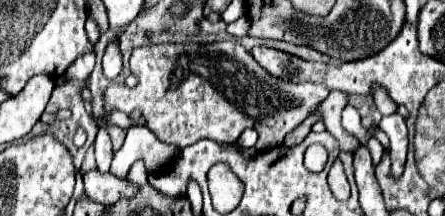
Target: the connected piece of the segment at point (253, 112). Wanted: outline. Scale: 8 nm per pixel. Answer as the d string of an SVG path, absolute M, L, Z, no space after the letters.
M236 40L228 42L188 42L188 44L158 44L158 46L142 46L132 52L130 58L132 74L140 80L136 88L129 88L125 84L116 83L108 87L104 94L103 119L108 120L109 113L116 109L124 110L126 114L132 114L132 110L142 110L142 116L148 118L148 128L166 144L174 144L178 148L190 146L202 138L220 142L220 144L232 144L240 136L242 130L254 128L258 132L256 150L276 148L282 144L284 136L298 128L310 114L316 112L316 108L326 100L328 88L324 84L294 84L280 80L272 74L268 74L250 52L244 50L244 46Z

